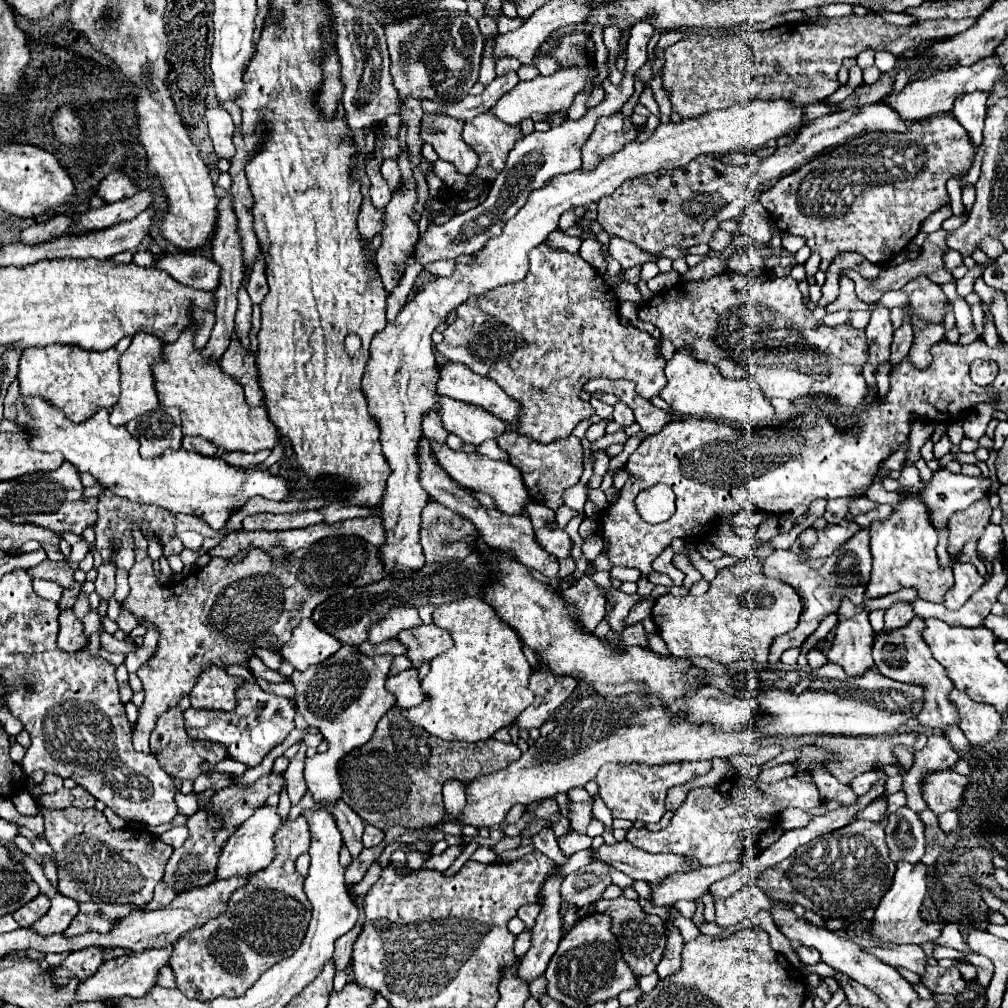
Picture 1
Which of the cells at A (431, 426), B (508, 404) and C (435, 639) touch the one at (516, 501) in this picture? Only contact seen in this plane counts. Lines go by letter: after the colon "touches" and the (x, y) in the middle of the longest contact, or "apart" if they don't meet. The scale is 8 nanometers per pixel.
A: touches (438, 442)
B: apart
C: apart

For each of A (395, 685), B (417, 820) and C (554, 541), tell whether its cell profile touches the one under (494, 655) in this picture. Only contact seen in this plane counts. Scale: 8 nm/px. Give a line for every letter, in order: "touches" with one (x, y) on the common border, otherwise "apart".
A: touches (423, 700)
B: touches (422, 727)
C: apart

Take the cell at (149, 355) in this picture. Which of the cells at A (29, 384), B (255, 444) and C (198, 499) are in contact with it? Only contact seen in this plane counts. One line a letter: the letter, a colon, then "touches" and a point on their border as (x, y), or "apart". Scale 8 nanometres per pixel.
A: touches (120, 382)
B: touches (154, 375)
C: touches (112, 423)

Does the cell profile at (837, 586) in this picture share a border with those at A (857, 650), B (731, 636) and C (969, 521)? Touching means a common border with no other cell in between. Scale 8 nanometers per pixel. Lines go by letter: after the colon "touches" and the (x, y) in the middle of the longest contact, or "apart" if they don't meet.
A: touches (850, 600)
B: touches (799, 597)
C: apart

